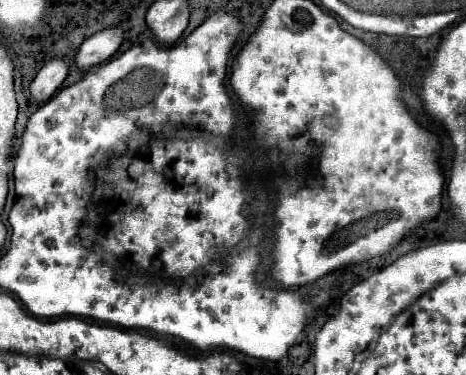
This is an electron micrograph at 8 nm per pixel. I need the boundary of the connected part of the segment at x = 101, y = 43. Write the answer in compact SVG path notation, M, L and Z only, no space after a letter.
M119 26L105 28L101 32L93 34L91 38L87 38L75 56L79 70L85 72L85 70L109 60L119 50L123 40L125 40L125 36L123 36L123 30Z

